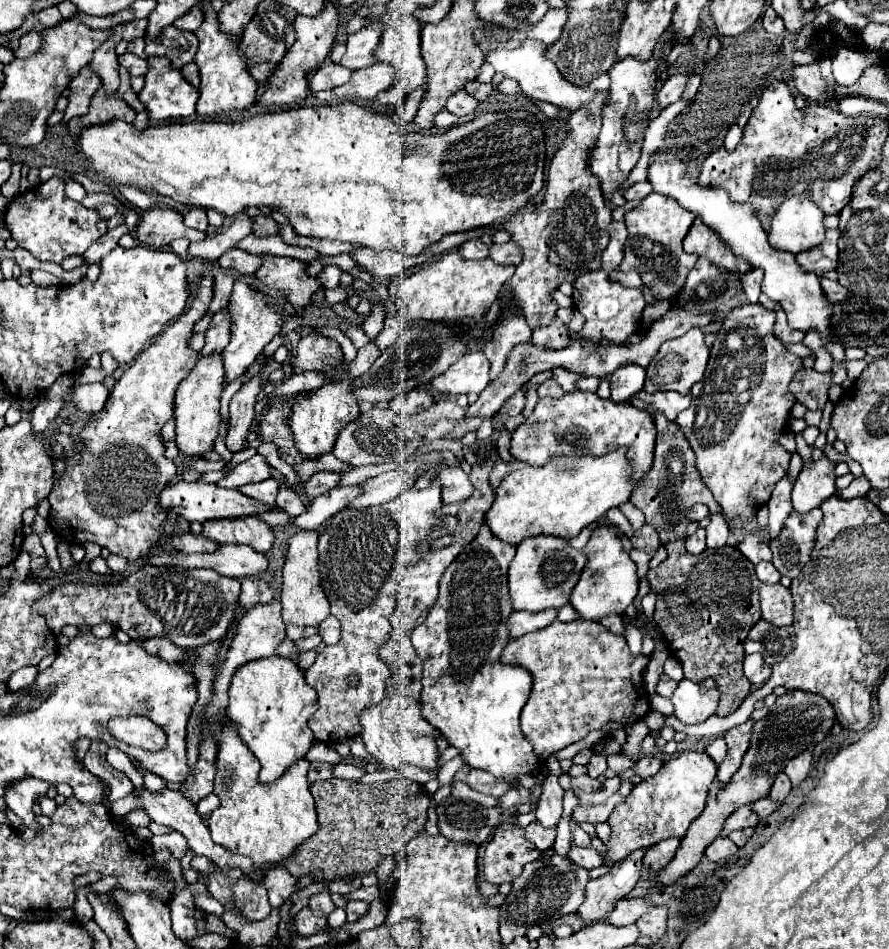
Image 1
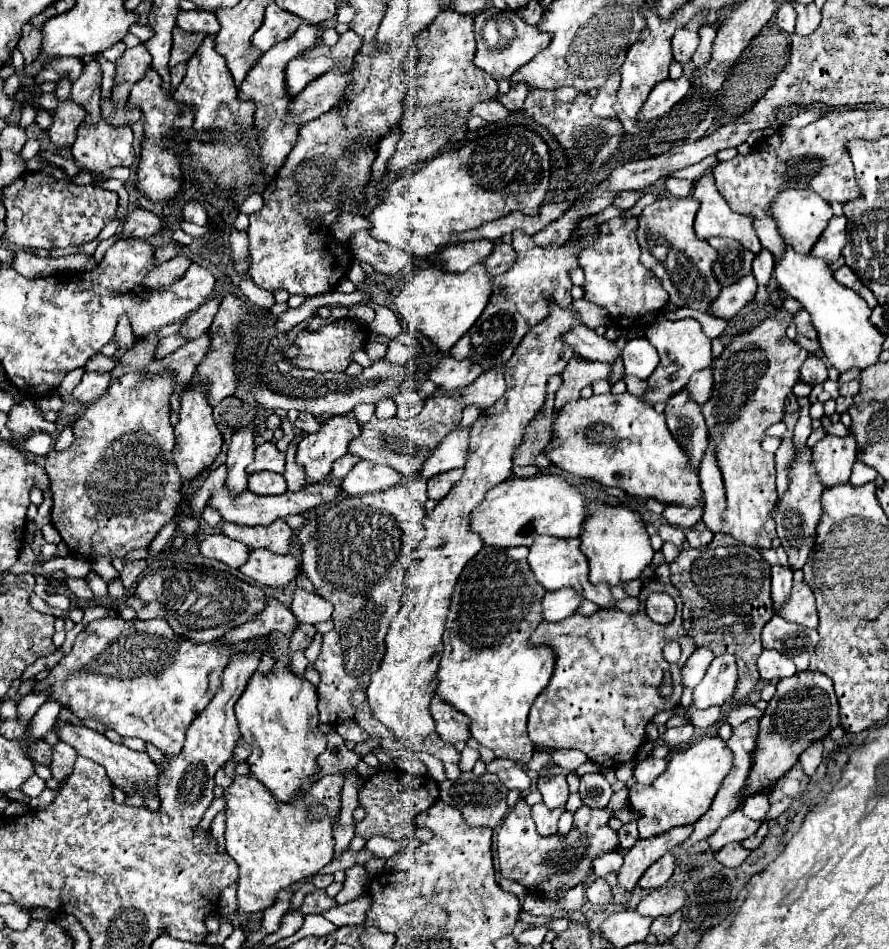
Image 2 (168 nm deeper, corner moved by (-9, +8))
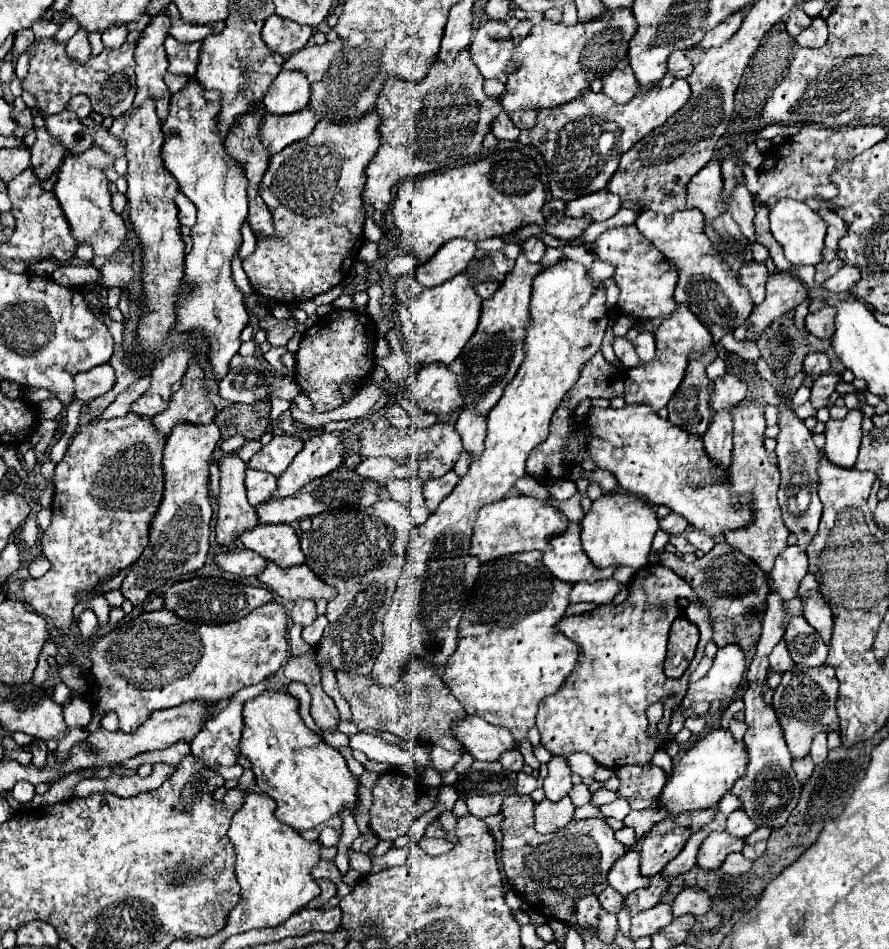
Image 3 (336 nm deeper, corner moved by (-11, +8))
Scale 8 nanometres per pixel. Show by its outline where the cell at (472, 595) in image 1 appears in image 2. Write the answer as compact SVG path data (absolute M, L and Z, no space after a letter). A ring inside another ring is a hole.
M482 547L482 551L466 565L462 571L456 591L452 597L450 613L446 619L444 631L444 655L438 671L438 687L436 695L446 703L452 703L458 711L472 719L472 737L482 745L496 753L496 757L524 761L528 763L534 753L534 743L526 733L526 717L540 695L540 691L548 685L556 655L548 645L530 645L530 633L544 621L540 599L544 597L544 587L536 583L532 569L528 567L528 547Z

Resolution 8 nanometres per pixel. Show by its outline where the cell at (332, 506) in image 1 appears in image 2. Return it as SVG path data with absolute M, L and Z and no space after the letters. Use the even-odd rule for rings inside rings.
M360 461L340 483L340 489L346 495L366 495L386 491L400 481L400 473L386 467L376 465L372 461Z

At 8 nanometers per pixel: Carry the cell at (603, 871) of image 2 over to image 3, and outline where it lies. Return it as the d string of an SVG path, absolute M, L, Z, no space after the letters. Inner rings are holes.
M628 849L622 857L618 857L608 873L608 883L620 893L620 895L628 895L640 887L648 885L648 879L642 879L642 875L638 875L638 851L636 849Z

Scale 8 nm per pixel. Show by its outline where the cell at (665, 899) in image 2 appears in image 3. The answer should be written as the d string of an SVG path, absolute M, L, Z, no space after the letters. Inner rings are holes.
M684 887L676 895L676 899L670 903L670 907L672 907L674 917L686 915L686 913L704 915L710 909L710 897L700 887Z

